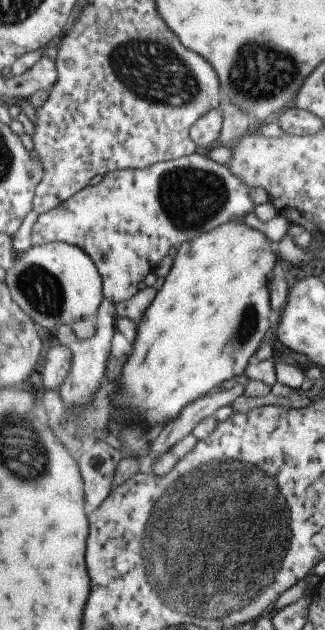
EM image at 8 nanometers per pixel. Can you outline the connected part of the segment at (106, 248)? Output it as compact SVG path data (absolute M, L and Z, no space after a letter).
M196 151L191 155L177 158L175 160L167 160L145 166L143 169L129 169L129 170L115 170L111 173L105 174L101 178L101 182L96 186L87 186L82 190L79 190L74 196L71 196L67 201L61 202L56 208L49 210L43 214L37 216L37 220L31 228L31 246L41 246L43 242L65 242L66 244L73 244L77 246L90 260L93 262L95 269L97 270L101 280L101 294L102 298L109 300L115 304L117 302L125 302L127 298L130 298L139 290L139 282L143 282L145 276L155 269L159 261L163 256L167 255L169 250L175 250L183 242L196 238L199 234L213 230L225 222L229 222L229 219L243 217L245 218L251 210L253 210L254 204L248 196L248 187L235 178L235 174L231 174L227 170L227 166L217 164L217 162L211 160L206 156L205 151Z

